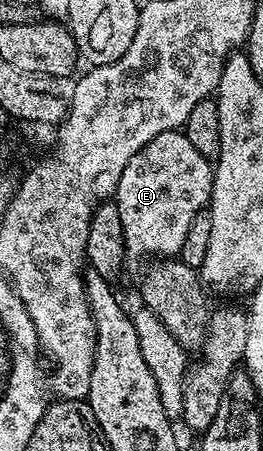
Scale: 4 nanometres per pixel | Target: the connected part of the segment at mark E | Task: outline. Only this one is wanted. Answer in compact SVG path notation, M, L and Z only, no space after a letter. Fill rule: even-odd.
M185 131L156 134L148 146L132 154L132 162L120 174L116 193L127 257L177 257L188 235L188 226L192 226L192 218L209 205L213 185L214 164L188 142Z

